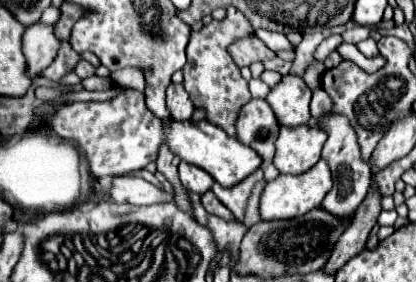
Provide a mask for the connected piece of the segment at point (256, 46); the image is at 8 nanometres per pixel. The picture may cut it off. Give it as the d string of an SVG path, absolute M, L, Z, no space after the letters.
M247 36L243 40L235 40L235 44L231 44L229 52L231 52L231 58L235 60L235 64L239 68L249 66L253 62L263 62L263 60L269 60L269 58L275 58L277 56L257 36Z

